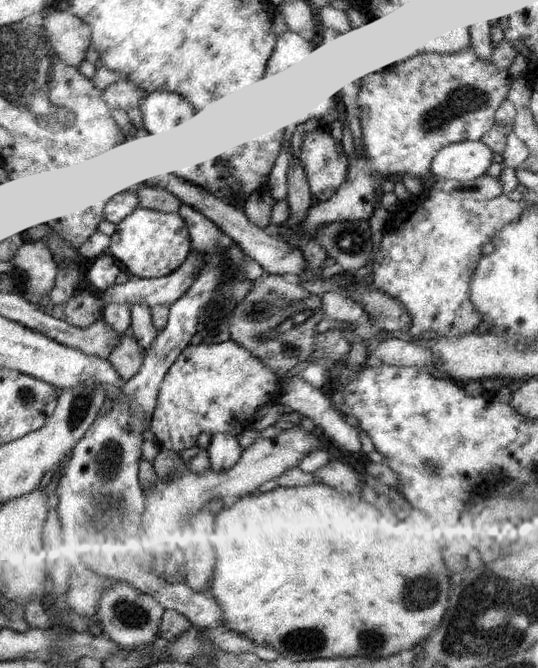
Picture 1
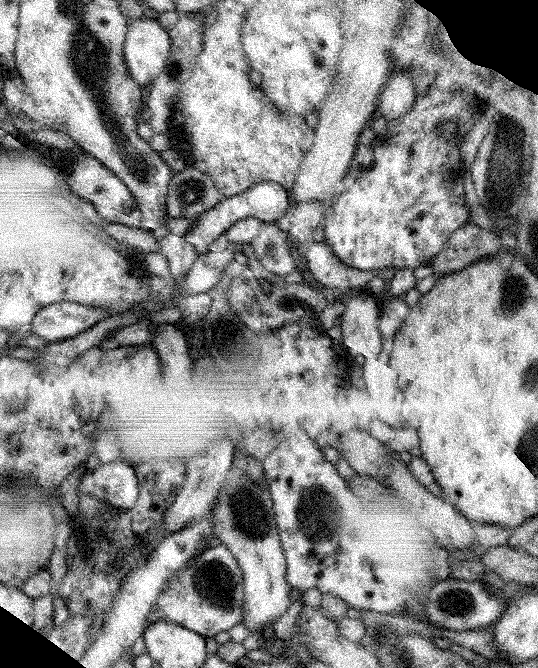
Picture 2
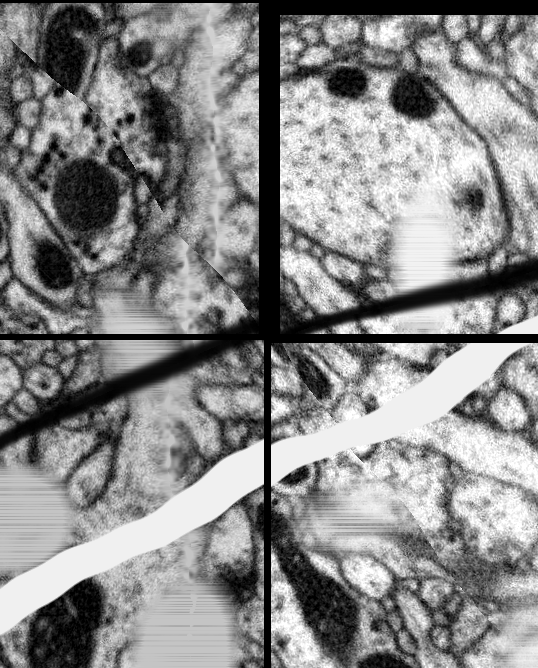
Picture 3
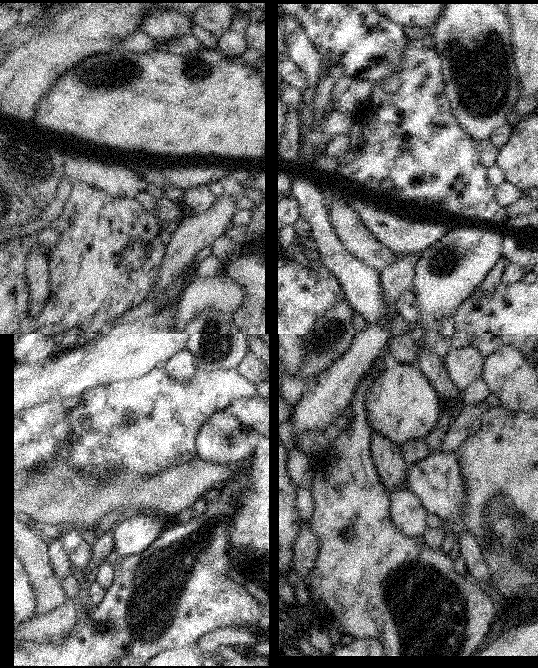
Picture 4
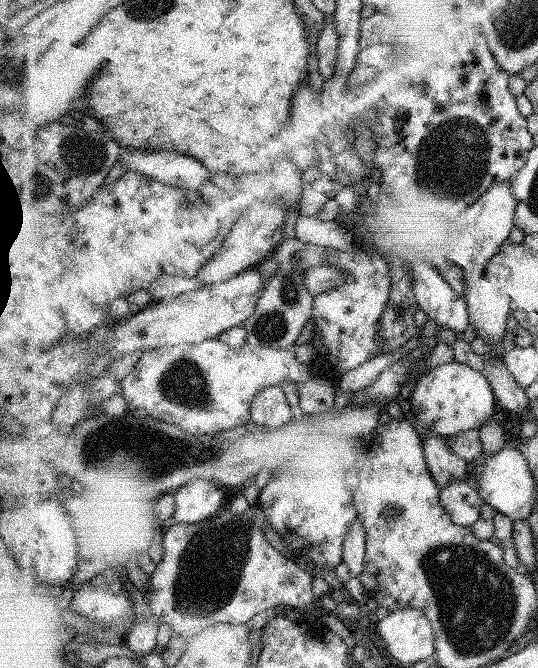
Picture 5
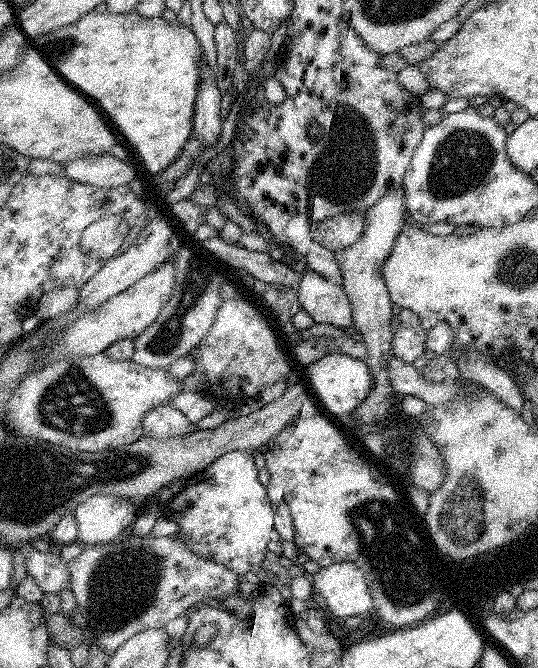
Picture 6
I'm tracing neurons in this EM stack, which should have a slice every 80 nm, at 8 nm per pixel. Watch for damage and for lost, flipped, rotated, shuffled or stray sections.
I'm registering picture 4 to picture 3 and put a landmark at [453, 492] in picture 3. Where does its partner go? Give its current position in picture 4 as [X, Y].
[74, 418]

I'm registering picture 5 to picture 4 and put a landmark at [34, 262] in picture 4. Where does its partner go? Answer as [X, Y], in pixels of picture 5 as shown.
[66, 237]

